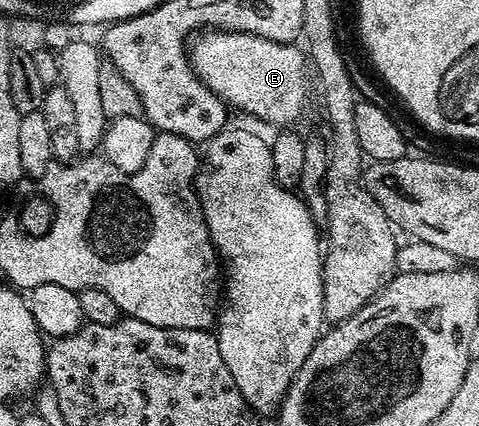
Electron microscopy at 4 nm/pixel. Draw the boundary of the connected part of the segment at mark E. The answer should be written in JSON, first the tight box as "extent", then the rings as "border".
{"extent":[189,30,309,126],"border":[[[207,30],[199,38],[196,44],[194,41],[190,45],[189,63],[199,75],[199,81],[209,86],[211,92],[218,94],[224,104],[232,109],[240,108],[241,111],[248,112],[249,115],[256,116],[267,124],[295,126],[295,123],[302,118],[303,111],[307,108],[307,72],[309,76],[309,60],[302,47],[294,43],[273,42],[269,38],[254,36],[251,32]]]}

